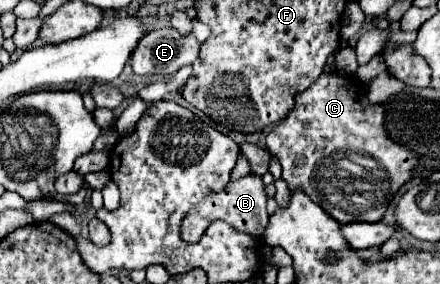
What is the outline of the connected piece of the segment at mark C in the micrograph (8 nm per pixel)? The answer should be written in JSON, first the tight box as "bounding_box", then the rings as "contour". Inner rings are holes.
{"bounding_box":[266,73,418,225],"contour":[[[322,73],[314,85],[294,97],[294,109],[290,109],[290,115],[268,133],[266,147],[280,159],[282,177],[288,187],[302,187],[304,193],[328,215],[338,219],[340,225],[354,221],[380,221],[390,199],[400,185],[410,179],[410,171],[418,161],[414,153],[388,139],[384,129],[384,107],[368,103],[362,85],[354,85],[352,79],[338,73]],[[338,151],[368,153],[386,169],[386,177],[360,175],[360,171],[332,173],[336,171],[332,165],[330,173],[316,173],[318,165]]]}

